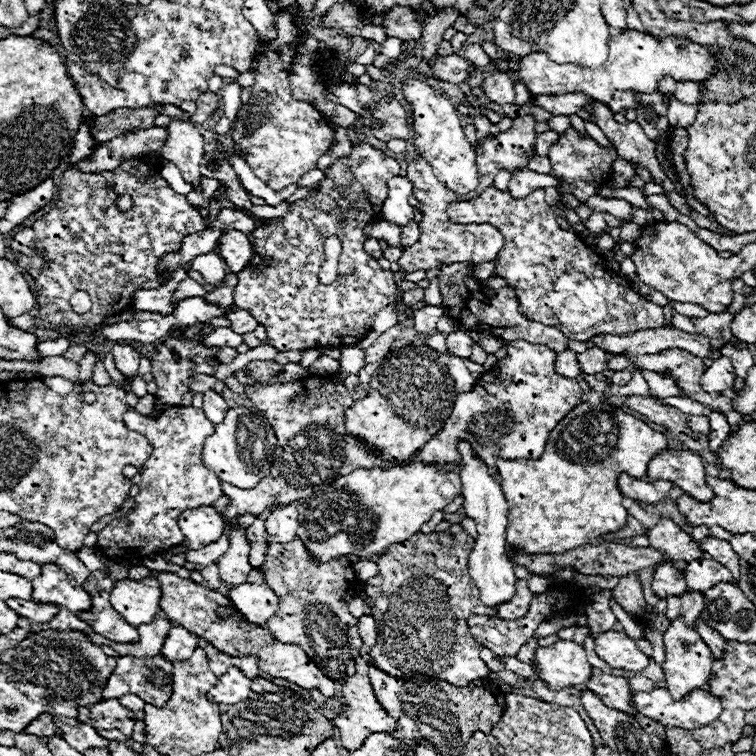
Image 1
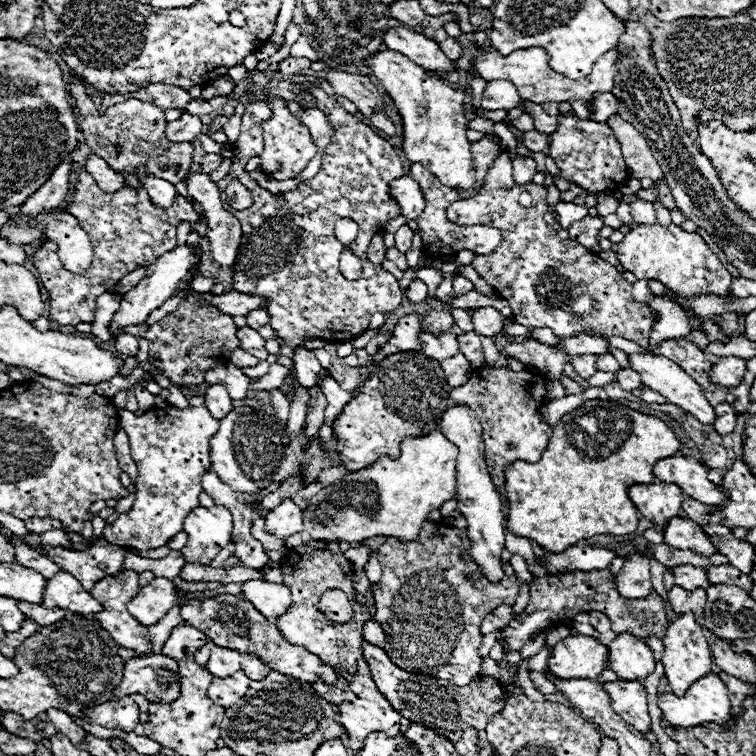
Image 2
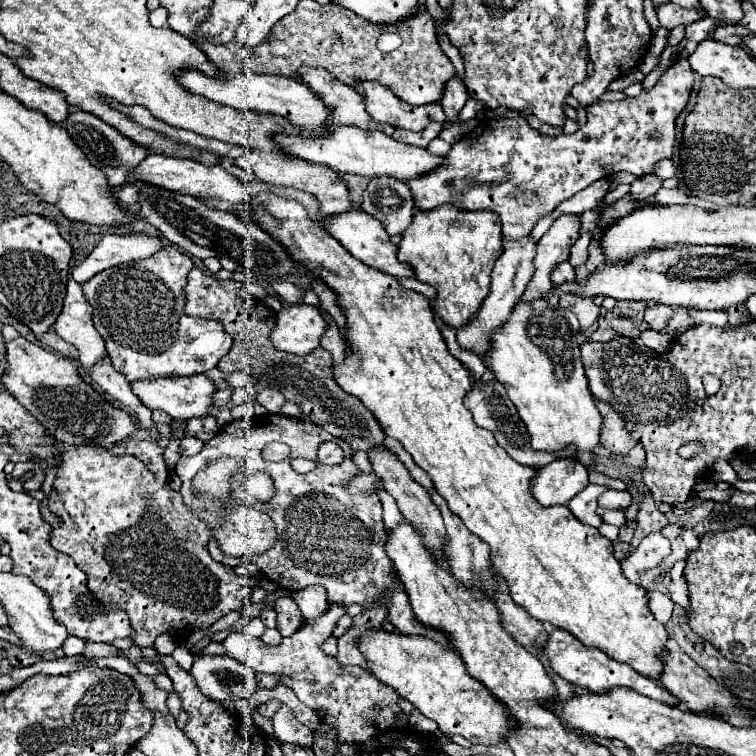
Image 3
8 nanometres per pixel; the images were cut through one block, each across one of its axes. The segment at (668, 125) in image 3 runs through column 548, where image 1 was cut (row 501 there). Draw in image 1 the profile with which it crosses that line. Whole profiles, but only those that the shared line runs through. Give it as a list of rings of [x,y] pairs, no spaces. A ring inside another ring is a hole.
[[[172,406],[162,410],[156,418],[142,416],[134,410],[124,414],[124,424],[148,438],[152,454],[140,468],[142,482],[136,496],[136,506],[124,516],[124,520],[112,520],[98,532],[98,550],[112,560],[132,560],[138,556],[162,554],[178,544],[184,544],[184,536],[178,528],[178,518],[184,510],[214,504],[220,496],[220,478],[208,470],[202,462],[204,440],[214,432],[214,424],[206,418],[204,410],[194,406]]]

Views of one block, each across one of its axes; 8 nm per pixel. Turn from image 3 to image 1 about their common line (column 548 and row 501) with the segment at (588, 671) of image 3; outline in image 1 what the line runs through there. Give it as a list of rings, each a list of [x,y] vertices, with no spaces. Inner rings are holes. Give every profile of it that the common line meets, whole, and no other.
[[[628,474],[618,476],[618,488],[626,498],[638,500],[640,504],[658,504],[662,500],[668,500],[670,490],[674,488],[668,480],[638,480]]]

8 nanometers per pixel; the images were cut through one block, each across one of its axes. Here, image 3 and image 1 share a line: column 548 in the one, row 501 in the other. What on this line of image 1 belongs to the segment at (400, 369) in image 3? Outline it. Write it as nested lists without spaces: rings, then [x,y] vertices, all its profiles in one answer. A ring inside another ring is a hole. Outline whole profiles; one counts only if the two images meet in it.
[[[580,402],[550,432],[540,460],[498,460],[498,474],[502,480],[500,484],[510,506],[508,546],[518,546],[526,554],[564,554],[572,548],[588,544],[602,534],[624,528],[628,512],[622,506],[622,494],[616,484],[618,476],[622,472],[636,472],[636,478],[646,478],[650,460],[666,448],[668,444],[662,432],[656,432],[646,422],[622,412],[620,408],[614,408],[606,402]]]

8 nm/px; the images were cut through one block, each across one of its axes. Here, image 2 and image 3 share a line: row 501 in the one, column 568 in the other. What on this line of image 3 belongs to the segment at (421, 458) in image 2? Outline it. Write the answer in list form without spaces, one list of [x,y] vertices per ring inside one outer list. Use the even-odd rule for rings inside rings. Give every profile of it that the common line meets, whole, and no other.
[[[550,300],[540,304],[516,304],[512,318],[494,334],[494,350],[486,356],[486,366],[504,384],[508,398],[514,402],[522,422],[532,438],[532,450],[560,452],[576,446],[576,458],[590,470],[592,484],[626,490],[620,479],[609,478],[594,462],[594,448],[600,446],[602,416],[588,388],[582,368],[578,336],[580,324],[576,316]]]

